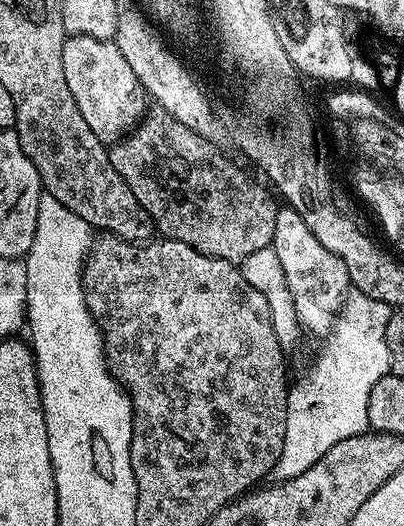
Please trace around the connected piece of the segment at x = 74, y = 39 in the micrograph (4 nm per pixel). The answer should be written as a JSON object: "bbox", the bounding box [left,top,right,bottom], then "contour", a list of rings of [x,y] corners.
{"bbox":[63,35,146,143],"contour":[[[82,35],[68,36],[63,45],[63,77],[67,77],[67,87],[71,89],[83,119],[91,125],[91,133],[95,133],[101,143],[117,143],[145,118],[146,91],[113,41]]]}

